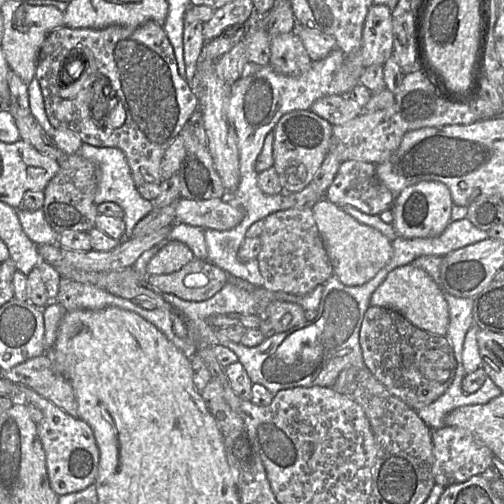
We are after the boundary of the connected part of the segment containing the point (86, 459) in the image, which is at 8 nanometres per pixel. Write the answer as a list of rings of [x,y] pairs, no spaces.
[[[25,385],[16,386],[16,397],[21,398],[22,402],[36,404],[43,413],[42,419],[36,424],[36,429],[45,453],[47,476],[52,491],[60,496],[84,490],[95,483],[99,449],[90,426]]]

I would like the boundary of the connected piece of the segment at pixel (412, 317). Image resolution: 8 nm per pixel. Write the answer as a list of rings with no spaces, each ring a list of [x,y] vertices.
[[[404,265],[392,270],[383,283],[373,292],[370,306],[395,310],[416,327],[438,336],[445,336],[449,325],[449,311],[442,287],[425,271],[412,265]]]

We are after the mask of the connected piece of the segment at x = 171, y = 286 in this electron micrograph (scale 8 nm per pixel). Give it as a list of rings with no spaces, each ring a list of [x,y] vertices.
[[[194,258],[181,270],[165,275],[149,275],[148,282],[162,293],[201,302],[212,298],[228,282],[228,274],[209,261]]]

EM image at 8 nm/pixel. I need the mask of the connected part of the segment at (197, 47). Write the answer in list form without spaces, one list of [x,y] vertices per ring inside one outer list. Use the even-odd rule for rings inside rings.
[[[190,6],[184,16],[183,45],[186,80],[191,83],[198,69],[198,61],[206,40],[203,37],[201,22]]]

